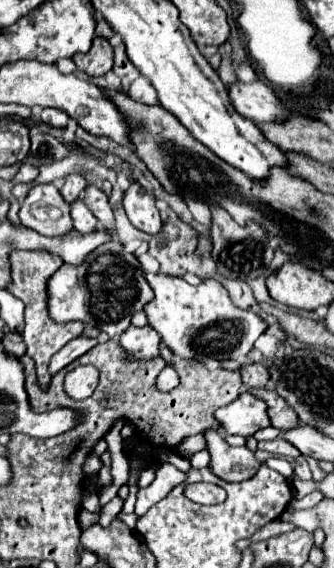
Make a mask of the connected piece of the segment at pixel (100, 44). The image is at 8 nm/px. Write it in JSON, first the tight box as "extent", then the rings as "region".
{"extent":[72,37,114,77],"region":[[[96,37],[92,43],[92,49],[88,53],[78,53],[72,59],[74,59],[78,71],[100,77],[112,69],[112,57],[114,57],[114,49],[112,49],[110,41],[104,37]]]}

